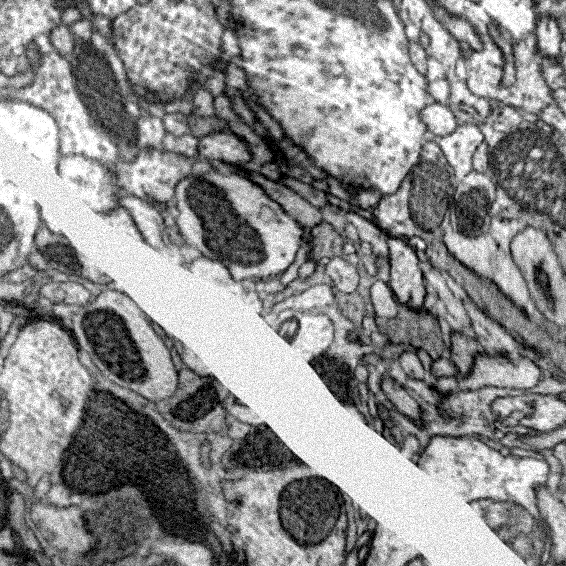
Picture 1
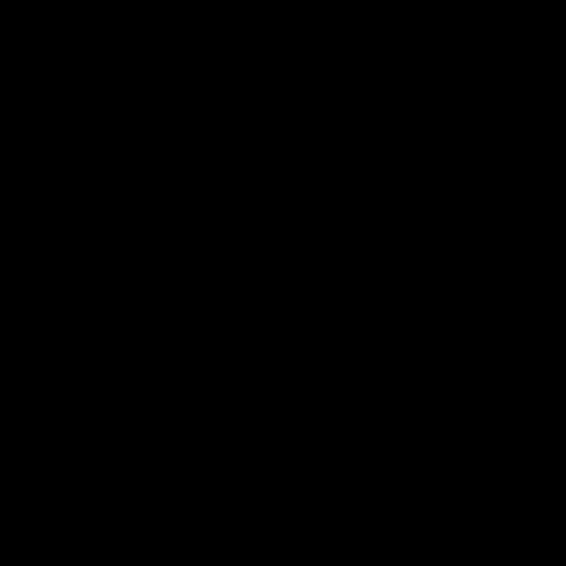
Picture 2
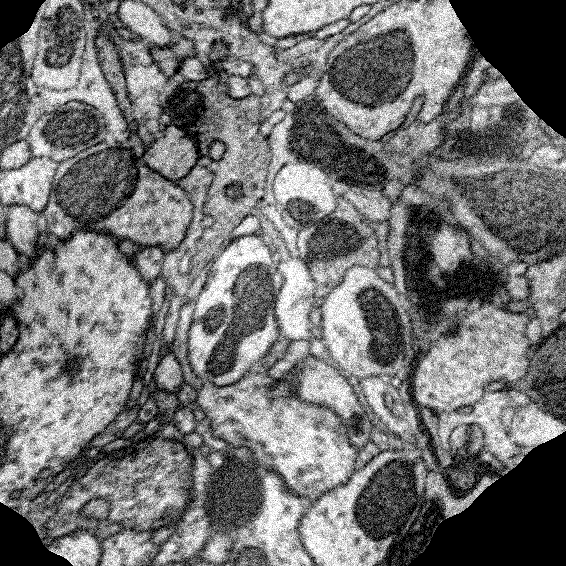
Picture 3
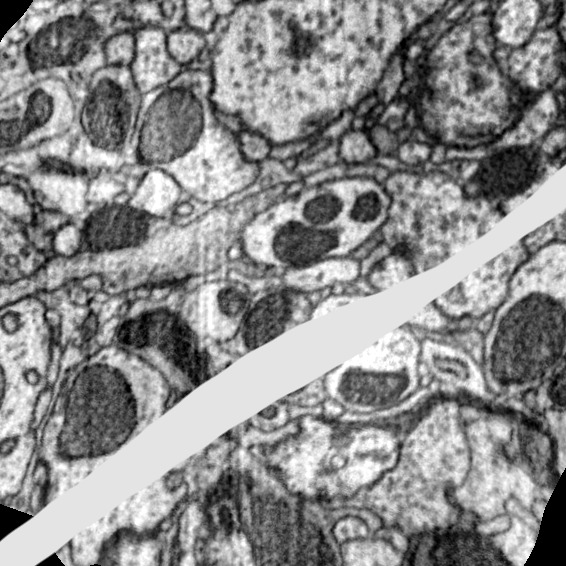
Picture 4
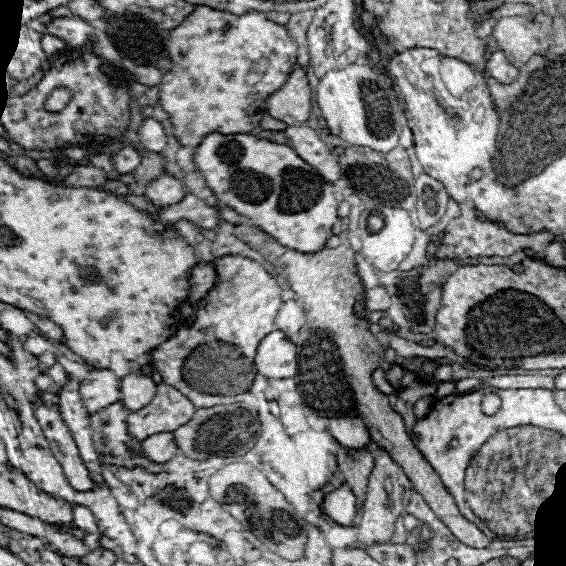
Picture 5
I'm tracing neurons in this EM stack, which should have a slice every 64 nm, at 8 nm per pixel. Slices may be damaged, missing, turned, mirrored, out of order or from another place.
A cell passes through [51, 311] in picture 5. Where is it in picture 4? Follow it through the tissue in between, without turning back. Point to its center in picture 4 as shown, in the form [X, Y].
[323, 36]

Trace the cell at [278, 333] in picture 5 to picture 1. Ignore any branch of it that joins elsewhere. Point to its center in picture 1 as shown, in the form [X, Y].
[406, 283]

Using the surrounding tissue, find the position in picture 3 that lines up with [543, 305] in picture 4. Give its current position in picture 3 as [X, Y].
[364, 518]

